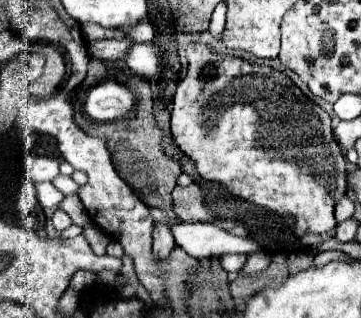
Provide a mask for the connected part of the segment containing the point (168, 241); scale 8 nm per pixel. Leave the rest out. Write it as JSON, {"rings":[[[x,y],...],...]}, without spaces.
{"rings":[[[154,223],[154,247],[152,253],[156,259],[168,259],[170,251],[174,249],[174,237],[170,233],[170,225],[166,223]]]}

